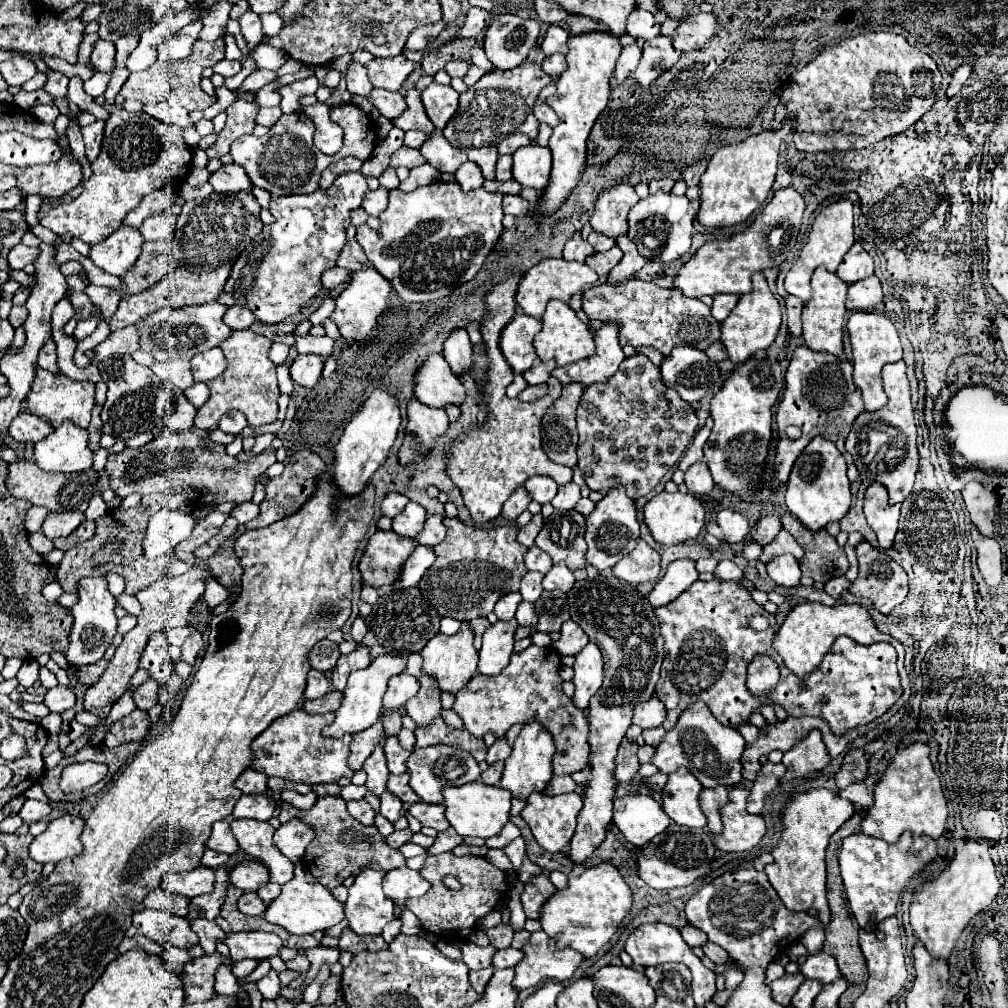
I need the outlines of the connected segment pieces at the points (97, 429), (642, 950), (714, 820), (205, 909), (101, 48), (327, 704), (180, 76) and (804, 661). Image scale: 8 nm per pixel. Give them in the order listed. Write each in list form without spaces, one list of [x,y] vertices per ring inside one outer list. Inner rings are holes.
[[[95,405],[93,407],[93,417],[91,417],[91,423],[87,427],[87,435],[89,435],[89,445],[99,445],[99,439],[101,439],[101,405]]]
[[[647,923],[647,925],[641,925],[637,927],[627,943],[625,943],[625,951],[633,957],[633,961],[637,965],[643,965],[643,967],[649,967],[649,965],[661,965],[661,963],[669,963],[669,961],[679,961],[679,963],[685,963],[689,967],[692,975],[692,996],[694,998],[696,1006],[704,1007],[705,1001],[711,1001],[711,995],[717,991],[715,989],[716,975],[707,969],[699,957],[695,957],[695,953],[691,951],[691,947],[687,947],[687,943],[683,941],[681,933],[675,929],[675,927],[669,927],[665,923]],[[713,985],[713,989],[708,989]],[[705,987],[705,989],[703,989]]]
[[[711,787],[711,789],[701,789],[699,795],[699,803],[701,803],[701,811],[707,817],[709,823],[709,831],[711,833],[719,833],[721,831],[721,815],[719,809],[727,803],[727,787]]]
[[[221,865],[215,869],[215,887],[209,895],[201,895],[201,897],[193,897],[189,901],[189,913],[187,919],[215,919],[219,915],[219,909],[227,897],[227,887],[229,887],[229,867]]]
[[[103,39],[95,41],[91,51],[91,63],[97,71],[111,71],[111,67],[115,65],[115,45]]]
[[[329,691],[325,697],[321,699],[315,699],[315,701],[309,701],[305,699],[303,701],[303,709],[309,713],[309,715],[323,715],[323,713],[335,713],[337,707],[341,705],[341,691]]]
[[[197,39],[191,55],[187,59],[183,59],[183,61],[157,61],[147,71],[131,73],[121,87],[121,95],[125,99],[135,99],[135,101],[141,101],[143,105],[147,105],[147,103],[155,103],[155,99],[159,95],[163,95],[165,91],[173,91],[177,101],[181,103],[181,107],[187,109],[187,105],[195,105],[195,99],[199,99],[199,97],[207,99],[209,97],[207,93],[201,91],[201,85],[199,85],[201,83],[201,71],[205,67],[213,67],[217,61],[223,59],[223,55],[225,55],[225,41],[223,39],[221,39],[221,43],[205,43],[205,41]]]
[[[801,603],[801,605],[795,605],[787,619],[781,623],[775,639],[773,639],[773,647],[775,651],[781,655],[783,663],[787,663],[787,667],[795,673],[795,675],[809,675],[811,671],[815,671],[815,667],[821,663],[823,655],[827,655],[825,651],[829,651],[829,647],[833,645],[833,639],[837,639],[839,635],[847,635],[851,637],[853,641],[861,643],[861,645],[871,645],[871,643],[877,643],[877,641],[885,641],[885,643],[891,643],[897,653],[899,653],[899,673],[903,675],[903,645],[893,639],[891,635],[883,635],[869,611],[861,605],[837,605],[837,607],[827,607],[823,603]]]

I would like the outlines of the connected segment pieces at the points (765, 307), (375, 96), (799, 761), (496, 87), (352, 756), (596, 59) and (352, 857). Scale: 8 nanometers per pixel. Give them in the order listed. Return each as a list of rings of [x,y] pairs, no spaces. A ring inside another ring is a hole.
[[[755,273],[751,281],[753,281],[753,291],[741,295],[737,305],[735,305],[735,309],[721,323],[721,343],[725,345],[729,359],[733,363],[737,363],[737,365],[743,363],[745,359],[749,359],[755,351],[767,349],[775,341],[779,325],[781,325],[781,307],[779,307],[779,301],[769,291],[763,273]]]
[[[373,89],[367,95],[367,99],[379,109],[381,115],[385,115],[391,121],[397,119],[407,107],[405,97],[401,93],[391,93],[391,91],[385,91],[385,89]]]
[[[811,729],[805,739],[801,739],[797,745],[793,745],[785,755],[783,755],[783,765],[785,765],[785,775],[781,777],[783,783],[793,781],[797,777],[805,777],[813,771],[821,771],[827,767],[831,757],[825,751],[825,743],[821,739],[821,733],[817,729]]]
[[[525,61],[523,65],[509,71],[495,69],[485,73],[475,85],[459,95],[459,109],[443,129],[445,139],[453,147],[465,149],[469,161],[481,167],[485,179],[495,179],[497,141],[517,131],[529,135],[531,139],[537,137],[539,121],[533,117],[533,103],[537,101],[541,89],[549,83],[551,77],[545,75],[545,71],[533,61]]]
[[[381,719],[371,725],[369,729],[353,735],[353,741],[351,741],[351,753],[349,753],[349,769],[351,771],[359,771],[363,767],[363,761],[371,755],[373,747],[377,743],[381,743],[385,739],[385,729],[383,729],[383,723]]]
[[[585,33],[575,35],[569,39],[569,53],[567,53],[567,71],[555,83],[555,95],[549,97],[545,103],[557,113],[559,123],[553,127],[553,135],[549,139],[549,149],[553,153],[553,169],[545,191],[541,191],[537,215],[549,217],[555,213],[577,187],[581,173],[585,171],[587,161],[587,137],[591,133],[593,123],[597,121],[599,113],[605,109],[611,85],[609,79],[615,71],[617,57],[621,55],[621,43],[617,37],[609,33]]]
[[[317,797],[315,805],[307,811],[299,811],[291,803],[283,801],[281,811],[279,811],[279,821],[285,823],[291,819],[301,819],[309,827],[313,827],[315,839],[305,849],[303,865],[327,889],[341,885],[351,873],[355,873],[359,867],[369,865],[369,863],[379,863],[383,871],[399,869],[405,865],[405,857],[397,849],[391,849],[385,843],[385,837],[377,831],[377,827],[373,827],[373,825],[365,827],[349,815],[347,805],[341,797]]]

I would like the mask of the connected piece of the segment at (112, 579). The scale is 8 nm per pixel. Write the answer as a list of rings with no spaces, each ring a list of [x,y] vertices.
[[[109,572],[106,575],[106,579],[108,582],[108,589],[110,593],[114,596],[115,599],[124,591],[125,589],[125,581],[124,579],[112,572]]]

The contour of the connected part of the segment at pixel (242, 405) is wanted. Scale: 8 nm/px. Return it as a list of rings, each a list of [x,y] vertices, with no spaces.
[[[251,329],[231,331],[229,339],[221,343],[221,349],[227,359],[227,369],[217,379],[211,379],[207,383],[211,397],[201,409],[197,409],[197,419],[195,419],[197,429],[215,427],[219,419],[229,411],[243,411],[249,427],[261,427],[277,419],[279,387],[275,377],[275,365],[267,357],[271,343],[273,343],[271,339],[267,339],[265,335],[257,335]]]

